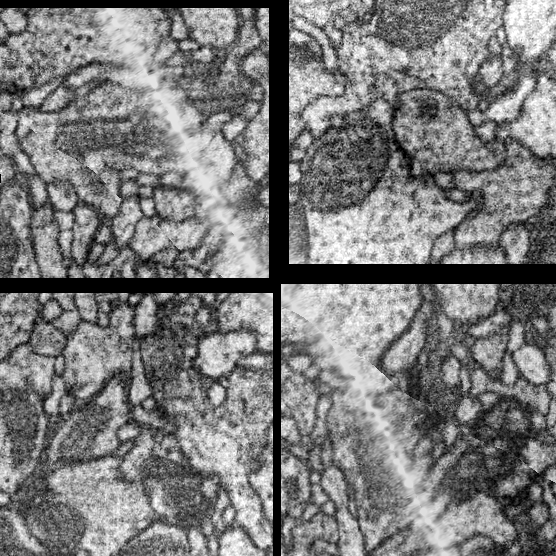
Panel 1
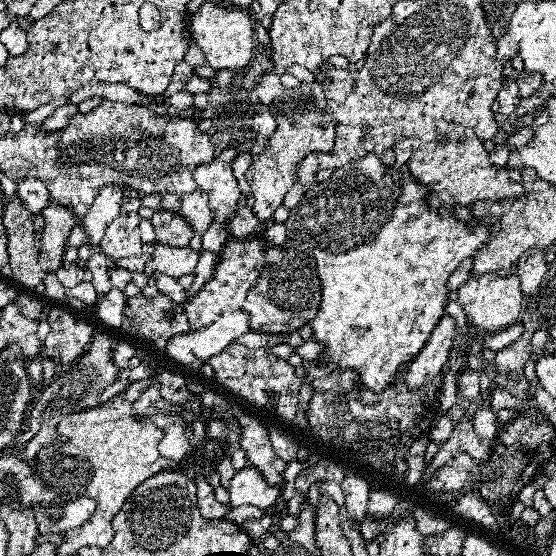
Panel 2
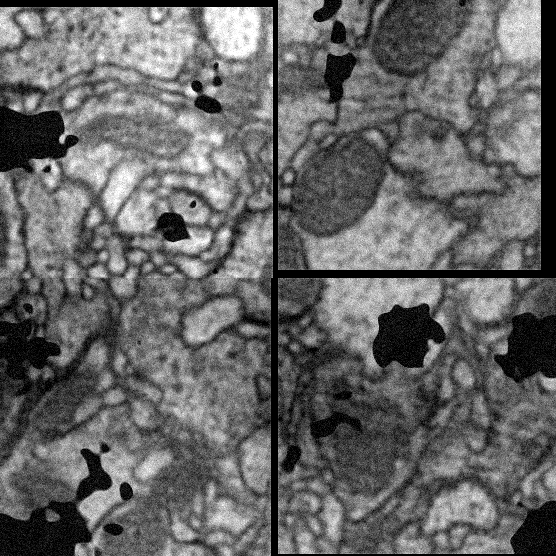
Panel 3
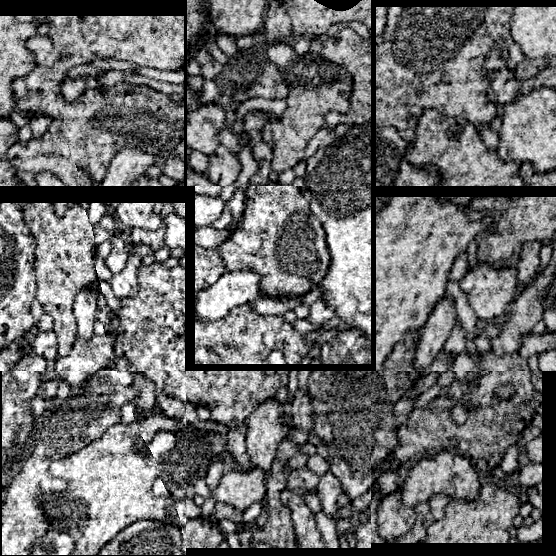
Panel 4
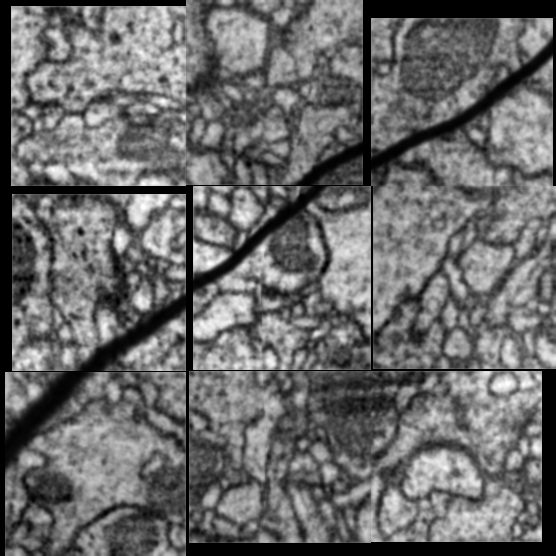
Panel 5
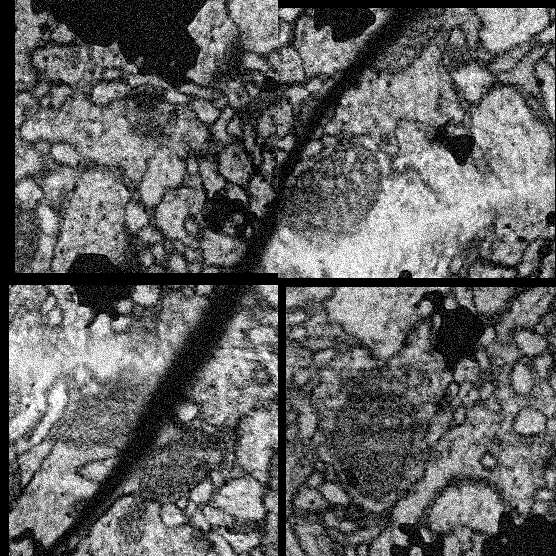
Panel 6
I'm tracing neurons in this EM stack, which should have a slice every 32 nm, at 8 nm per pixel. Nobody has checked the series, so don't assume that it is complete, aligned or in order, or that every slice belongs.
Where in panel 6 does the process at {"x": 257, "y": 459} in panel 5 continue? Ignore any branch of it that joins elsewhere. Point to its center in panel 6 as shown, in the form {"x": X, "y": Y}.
{"x": 263, "y": 432}

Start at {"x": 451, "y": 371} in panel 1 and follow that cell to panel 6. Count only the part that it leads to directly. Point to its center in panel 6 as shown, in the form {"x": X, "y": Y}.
{"x": 469, "y": 369}

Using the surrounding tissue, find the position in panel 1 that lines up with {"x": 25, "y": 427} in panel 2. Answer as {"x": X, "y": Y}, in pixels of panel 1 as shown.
{"x": 42, "y": 461}

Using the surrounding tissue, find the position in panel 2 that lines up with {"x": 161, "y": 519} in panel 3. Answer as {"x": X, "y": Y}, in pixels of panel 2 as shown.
{"x": 188, "y": 496}

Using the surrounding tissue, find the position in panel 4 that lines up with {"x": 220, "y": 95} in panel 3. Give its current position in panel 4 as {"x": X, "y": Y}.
{"x": 222, "y": 71}

